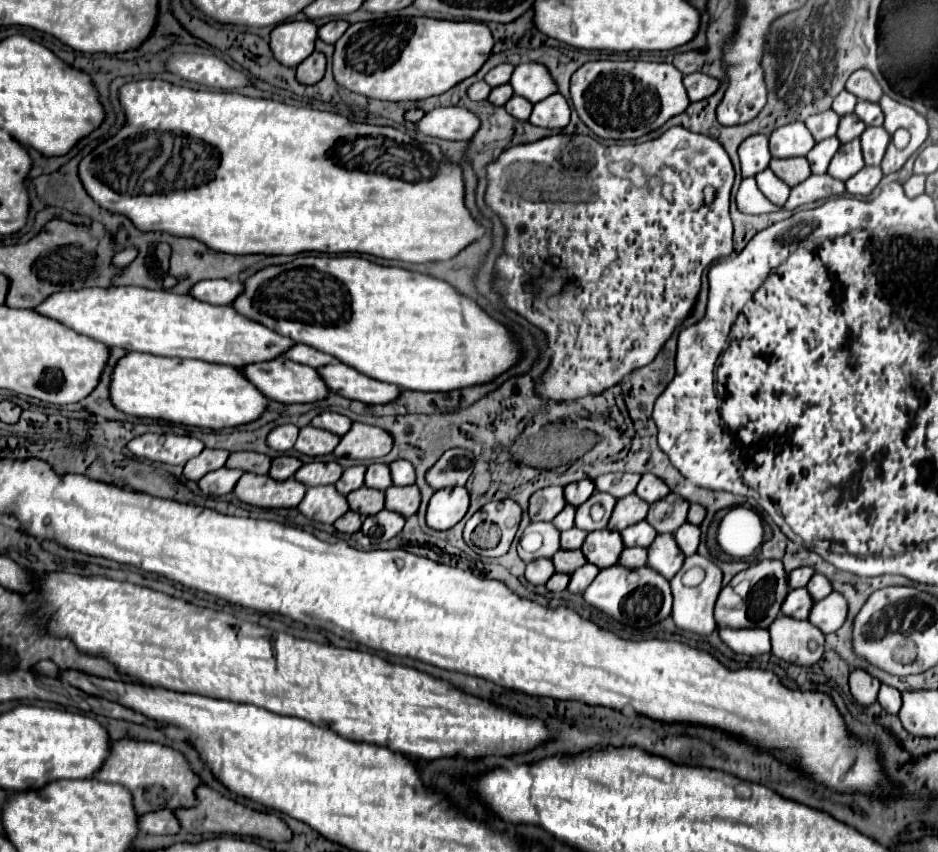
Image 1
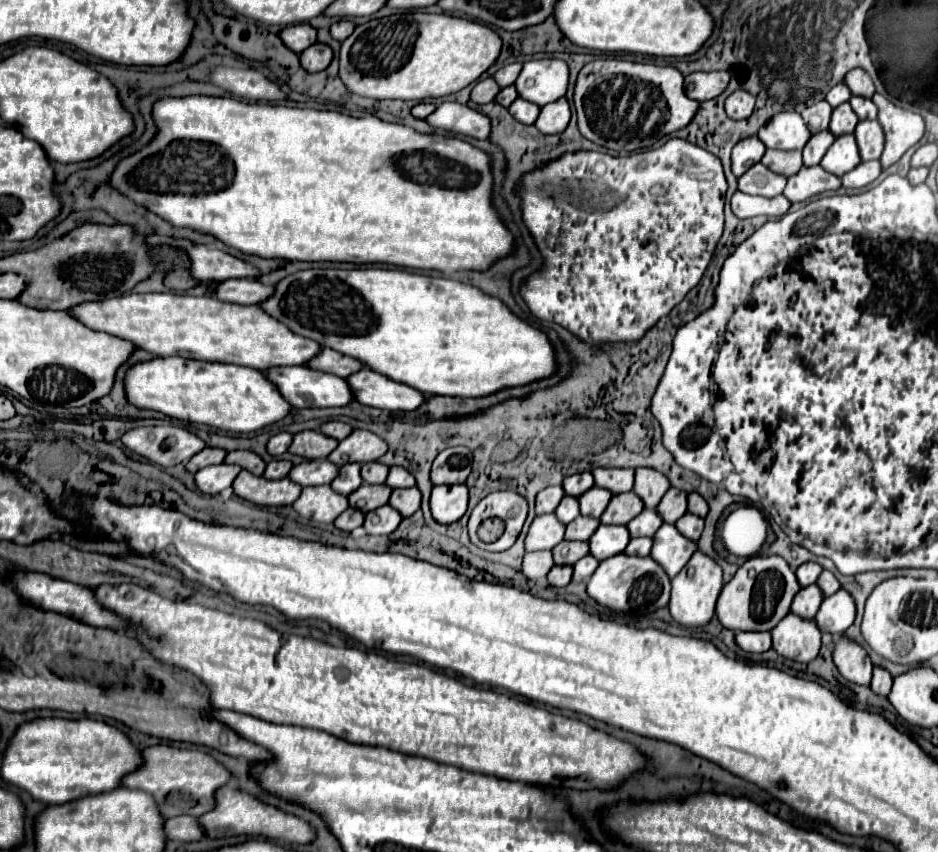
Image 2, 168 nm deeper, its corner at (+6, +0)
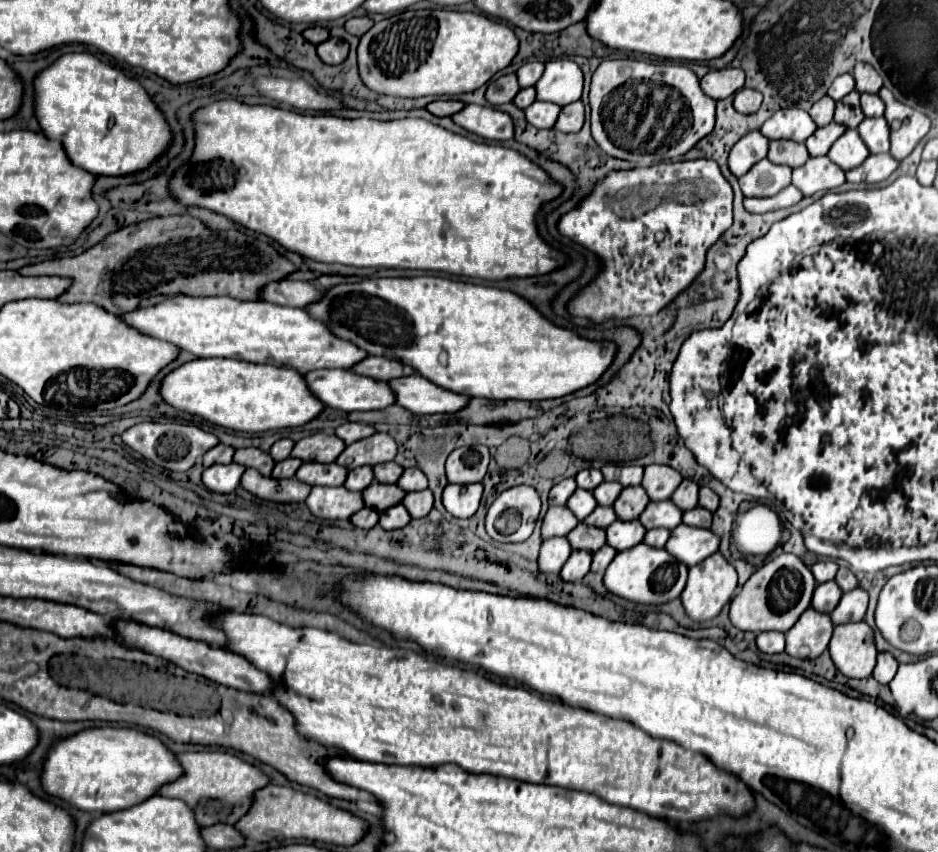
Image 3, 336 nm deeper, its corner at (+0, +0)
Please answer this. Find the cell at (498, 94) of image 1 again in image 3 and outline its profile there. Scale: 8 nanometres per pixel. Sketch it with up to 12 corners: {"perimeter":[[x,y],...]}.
{"perimeter":[[523,88],[515,96],[515,106],[525,110],[535,102],[535,88]]}

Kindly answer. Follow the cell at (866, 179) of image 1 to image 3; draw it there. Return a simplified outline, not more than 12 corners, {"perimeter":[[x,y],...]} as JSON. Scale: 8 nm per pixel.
{"perimeter":[[871,154],[847,172],[847,182],[883,182],[899,162],[891,154]]}

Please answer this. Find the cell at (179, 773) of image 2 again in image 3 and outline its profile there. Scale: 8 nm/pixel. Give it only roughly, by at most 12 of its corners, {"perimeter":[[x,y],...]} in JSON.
{"perimeter":[[185,752],[159,794],[235,826],[271,782],[229,752]]}

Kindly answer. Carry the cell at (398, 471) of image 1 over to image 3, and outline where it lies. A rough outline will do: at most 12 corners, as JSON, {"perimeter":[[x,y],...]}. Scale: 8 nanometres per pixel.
{"perimeter":[[407,468],[397,486],[405,492],[425,490],[427,476]]}

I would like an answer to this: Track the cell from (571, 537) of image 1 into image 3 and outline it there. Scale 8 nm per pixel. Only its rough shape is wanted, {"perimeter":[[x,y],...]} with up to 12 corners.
{"perimeter":[[597,506],[585,522],[607,528],[617,520],[611,506]]}

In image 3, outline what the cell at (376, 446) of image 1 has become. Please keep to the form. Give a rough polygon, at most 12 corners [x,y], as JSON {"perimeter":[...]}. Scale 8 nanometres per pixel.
{"perimeter":[[389,434],[349,444],[337,458],[347,470],[391,462],[397,444]]}

